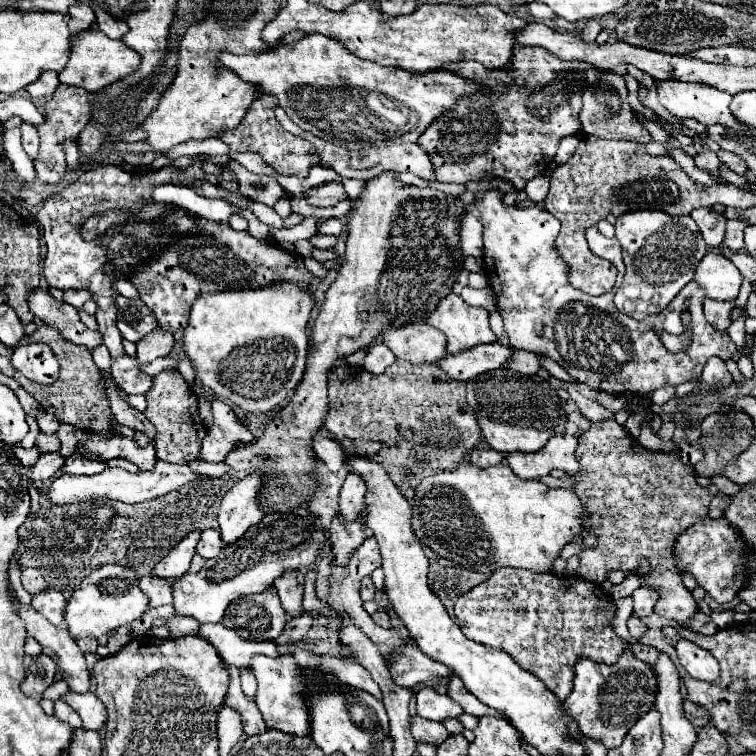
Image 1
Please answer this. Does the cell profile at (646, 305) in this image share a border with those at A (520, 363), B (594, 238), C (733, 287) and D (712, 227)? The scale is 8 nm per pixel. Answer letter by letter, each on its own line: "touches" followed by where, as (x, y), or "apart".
A: apart
B: touches (622, 261)
C: touches (698, 264)
D: touches (700, 231)

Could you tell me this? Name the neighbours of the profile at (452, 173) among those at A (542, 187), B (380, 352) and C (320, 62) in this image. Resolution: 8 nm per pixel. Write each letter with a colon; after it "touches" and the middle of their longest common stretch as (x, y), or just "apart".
A: touches (530, 179)
B: apart
C: touches (460, 98)

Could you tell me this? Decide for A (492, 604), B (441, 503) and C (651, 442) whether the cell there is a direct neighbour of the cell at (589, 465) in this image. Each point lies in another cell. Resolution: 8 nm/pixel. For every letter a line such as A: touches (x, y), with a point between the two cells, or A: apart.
A: touches (587, 579)
B: touches (586, 509)
C: touches (647, 447)

